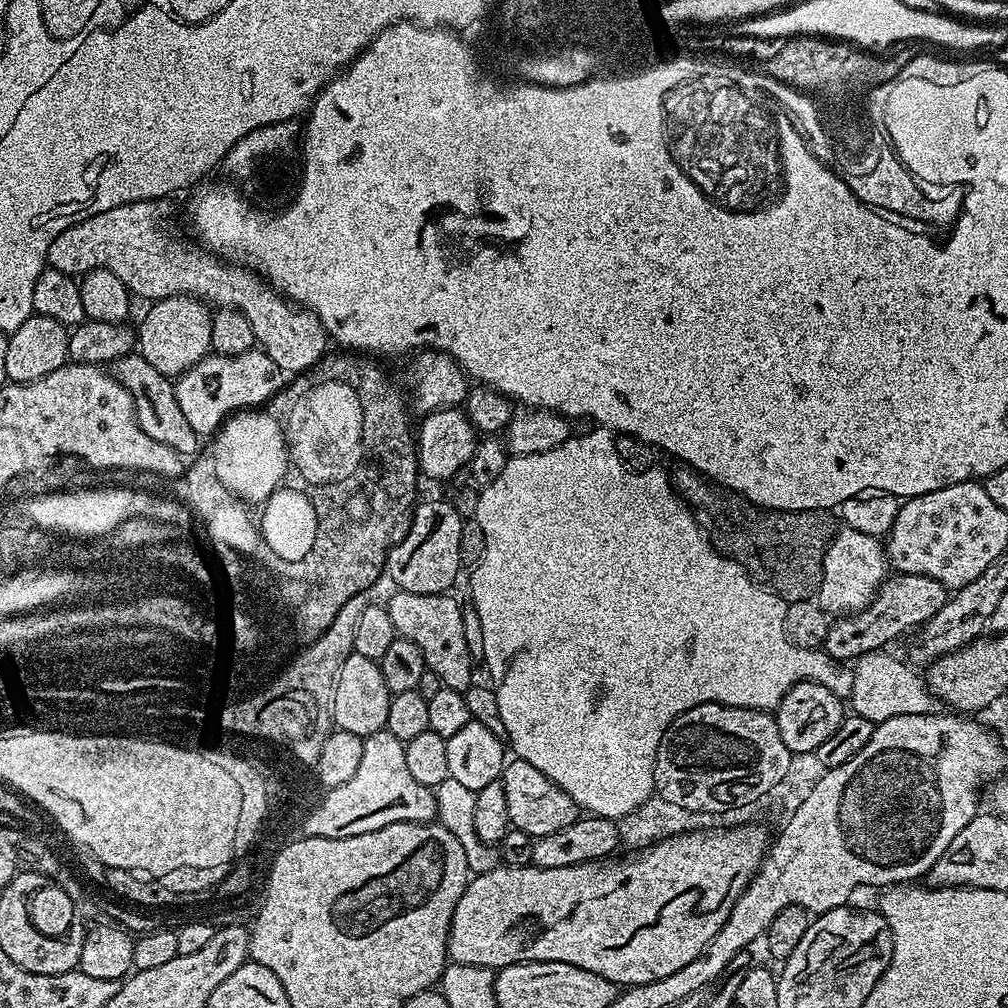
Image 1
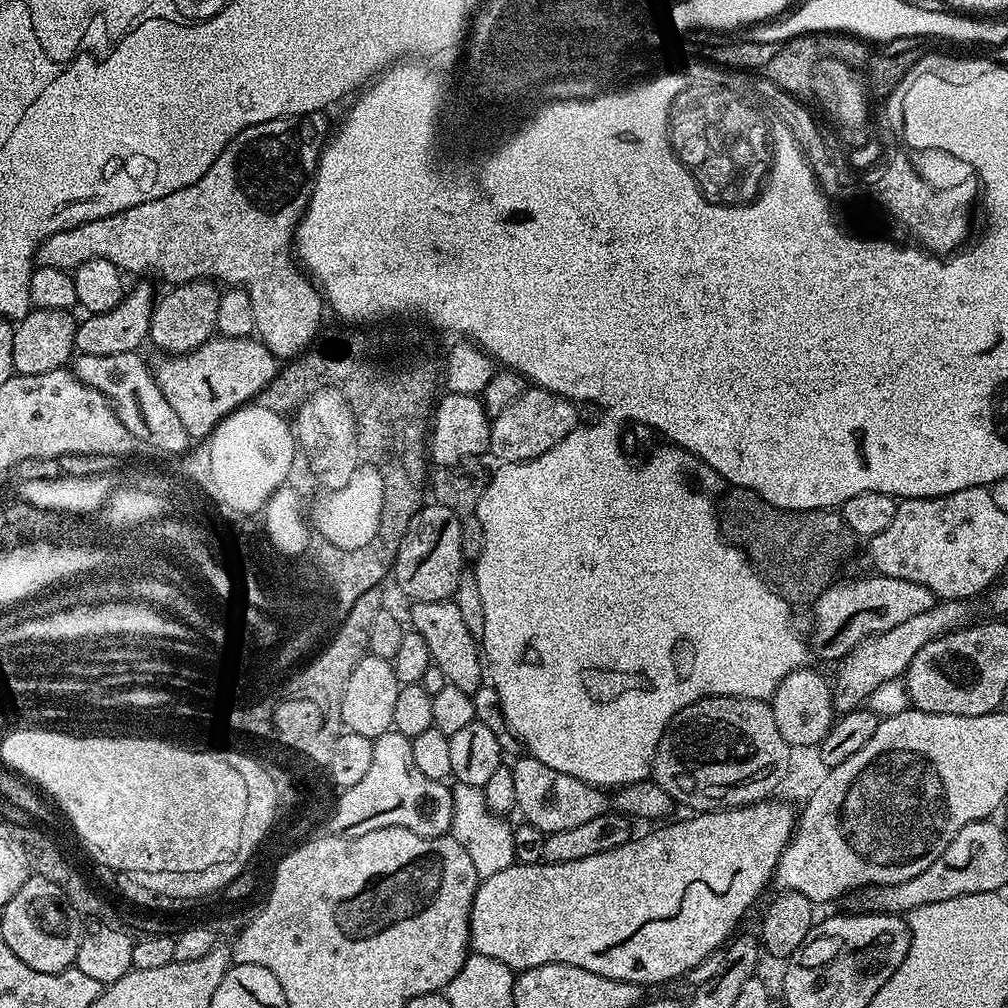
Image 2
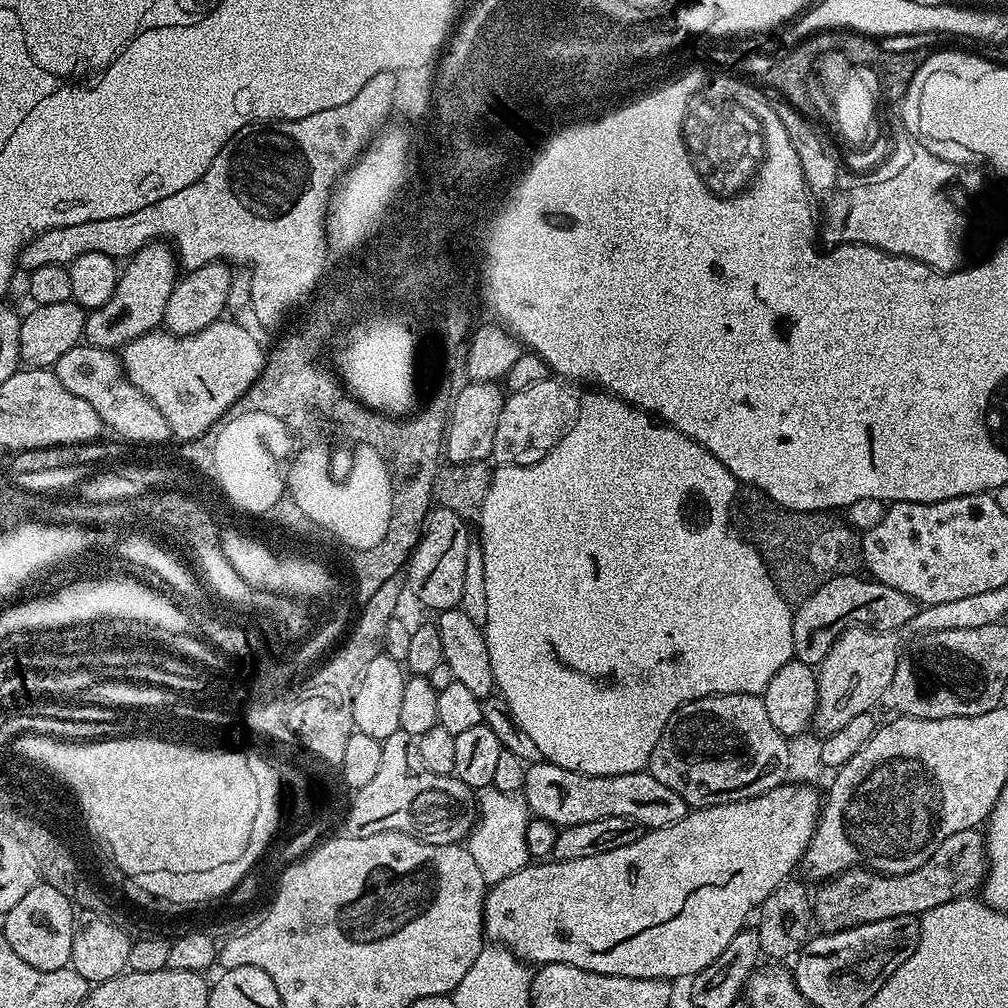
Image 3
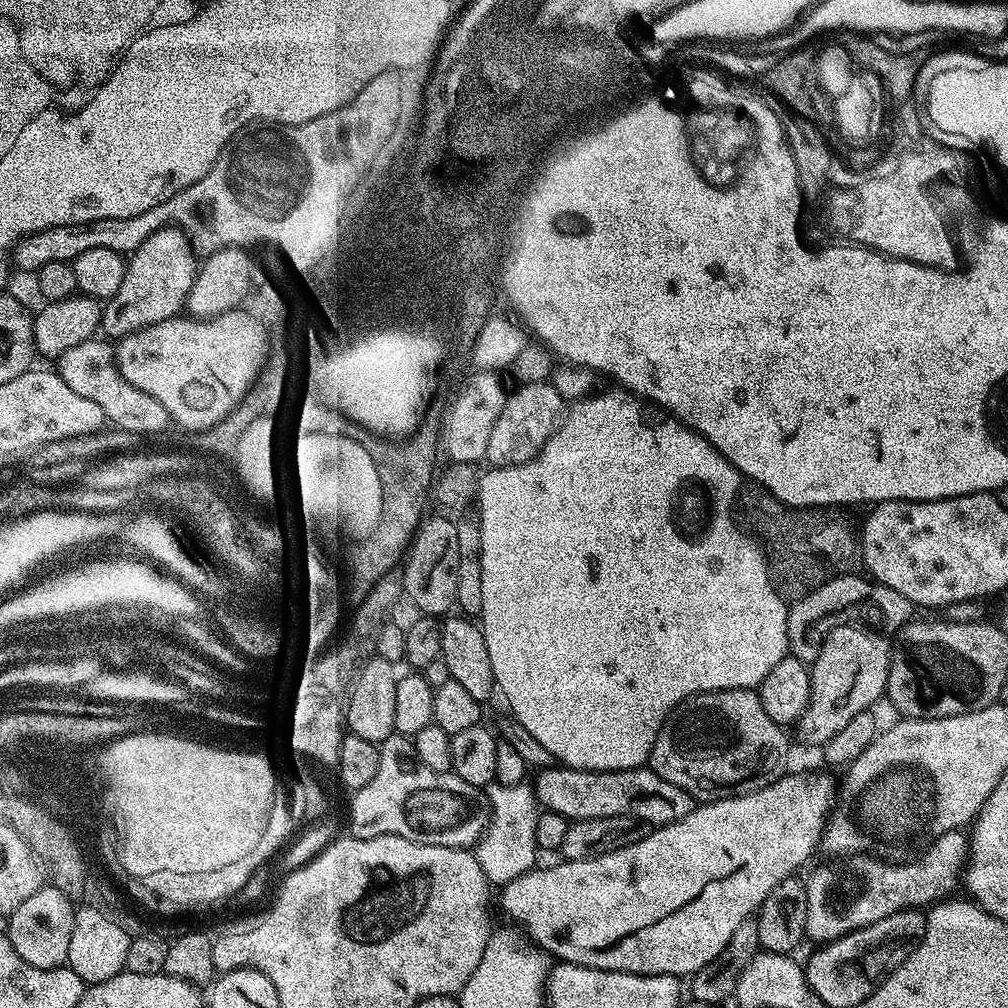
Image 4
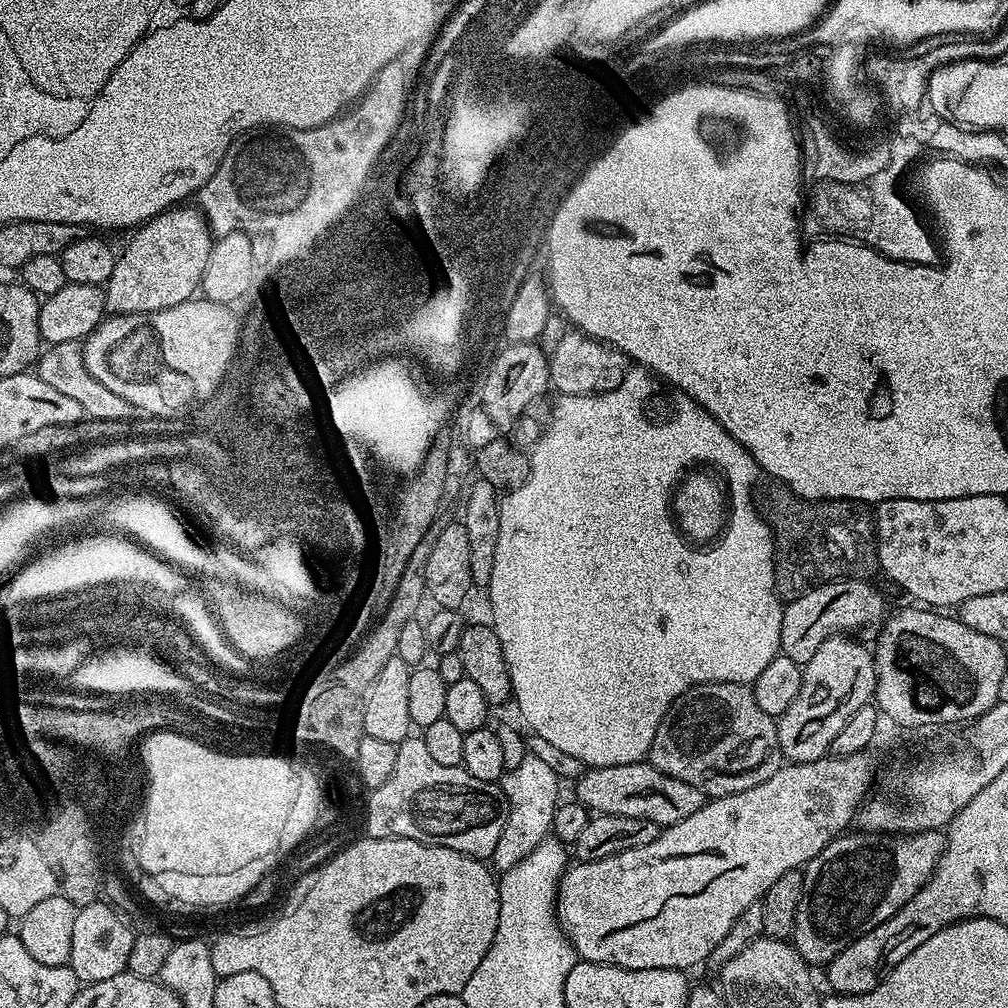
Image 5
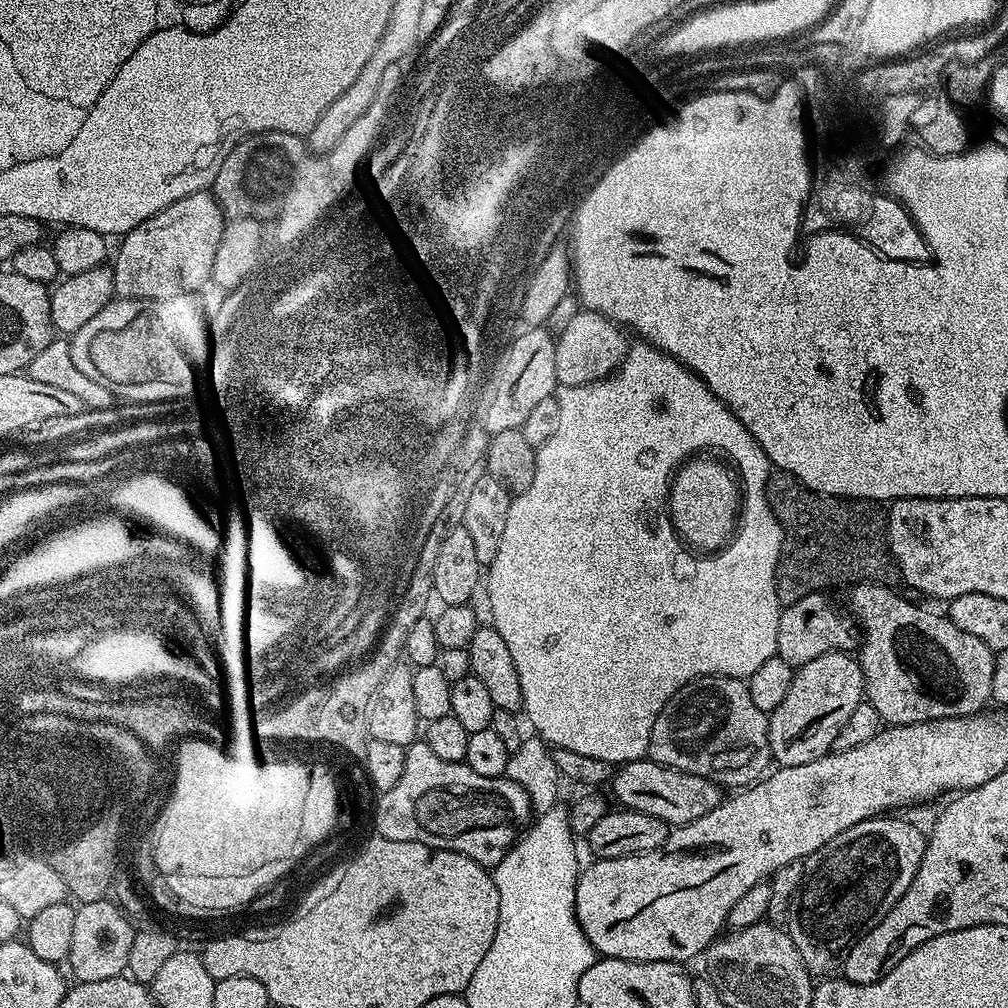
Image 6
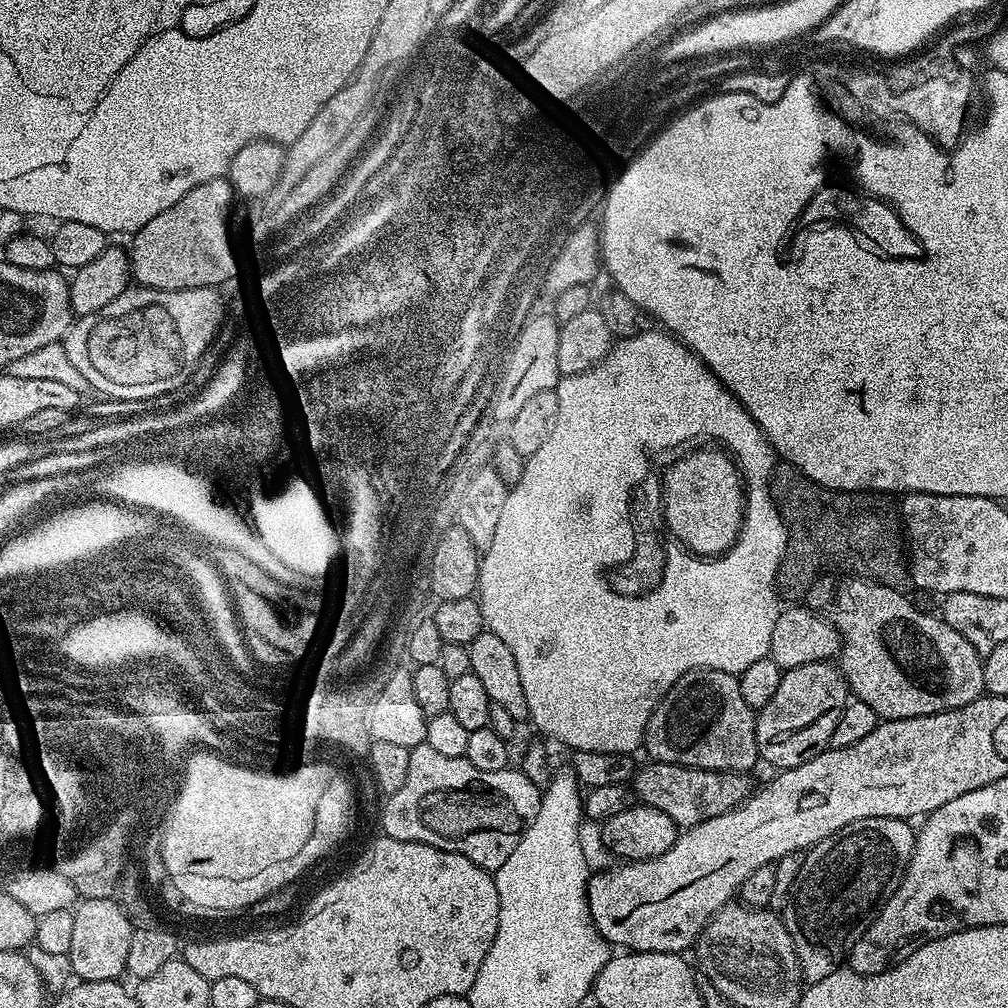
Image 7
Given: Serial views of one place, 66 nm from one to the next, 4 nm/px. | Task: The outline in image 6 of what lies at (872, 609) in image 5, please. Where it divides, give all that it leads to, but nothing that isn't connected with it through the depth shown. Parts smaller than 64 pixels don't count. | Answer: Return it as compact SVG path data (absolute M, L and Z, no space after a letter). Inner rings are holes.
M823 591L812 592L798 602L787 605L780 613L778 622L778 646L776 655L781 656L788 664L799 666L822 658L827 652L855 653L862 639L861 629L851 615L843 616L832 609Z

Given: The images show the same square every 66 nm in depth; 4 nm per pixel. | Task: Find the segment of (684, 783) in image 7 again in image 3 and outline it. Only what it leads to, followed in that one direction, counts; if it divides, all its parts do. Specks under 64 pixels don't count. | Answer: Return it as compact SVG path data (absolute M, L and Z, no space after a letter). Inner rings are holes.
M529 763L524 770L522 799L529 813L560 828L569 828L597 818L621 816L637 820L645 829L661 828L678 822L689 812L685 800L670 786L662 786L651 772L627 772L617 776L589 776L586 772L571 772L557 764Z

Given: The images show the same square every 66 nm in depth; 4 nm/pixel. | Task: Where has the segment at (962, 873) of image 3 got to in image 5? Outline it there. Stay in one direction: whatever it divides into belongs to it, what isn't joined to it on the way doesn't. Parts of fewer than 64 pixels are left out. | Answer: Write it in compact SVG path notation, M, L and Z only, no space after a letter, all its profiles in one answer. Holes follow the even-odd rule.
M859 830L841 834L831 840L803 869L804 893L796 911L794 944L804 961L810 966L827 966L850 942L874 930L910 898L936 871L936 864L944 852L945 837L939 831L911 834L881 834Z

